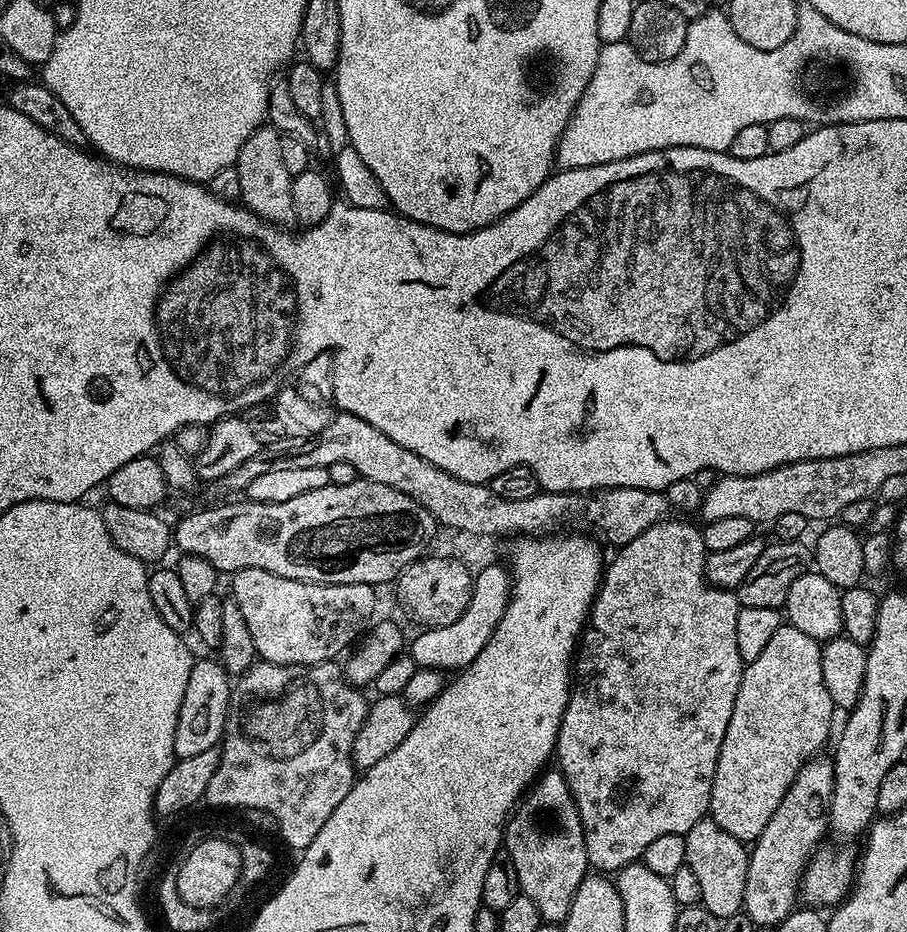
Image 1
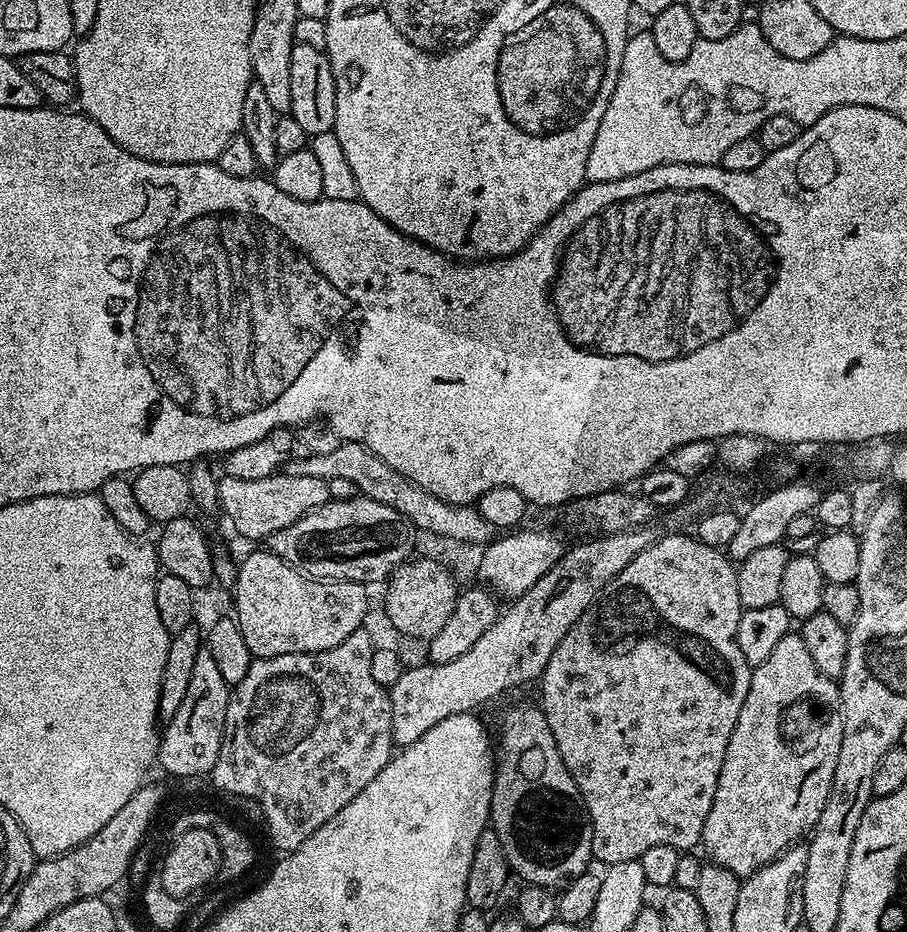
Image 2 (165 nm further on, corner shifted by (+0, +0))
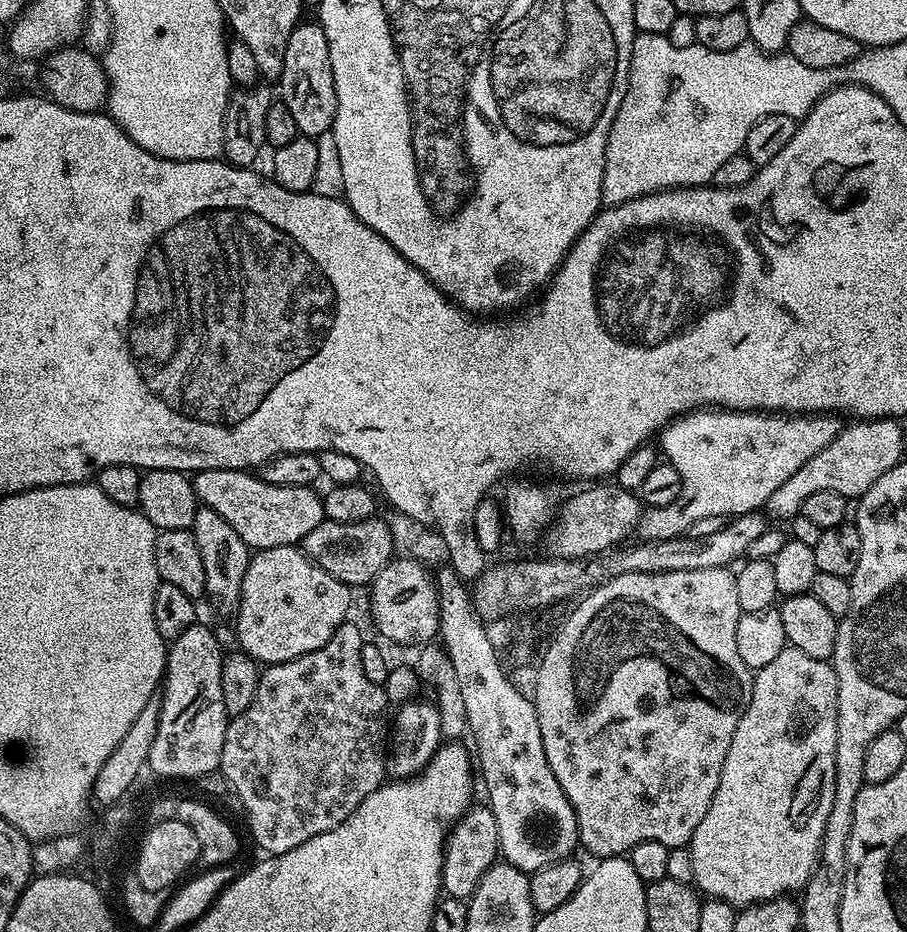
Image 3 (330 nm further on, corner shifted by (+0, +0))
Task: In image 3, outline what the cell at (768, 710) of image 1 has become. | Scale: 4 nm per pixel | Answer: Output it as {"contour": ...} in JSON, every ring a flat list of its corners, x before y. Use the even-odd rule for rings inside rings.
{"contour":[[785,646,782,654,778,654,778,658,774,658,774,662,769,662,766,666,755,669,754,679,752,681,752,701,746,706,746,710,742,714,742,718,738,722,738,730,734,730,734,738,730,742,730,750,726,750,726,758,722,762,722,778,718,778,718,790,714,790,714,802,710,802,710,810,706,810,706,818,702,818,702,822,698,822,698,830,694,830,692,835,691,849,694,858,694,884,697,889,705,897,713,900,724,900,727,904,731,904,737,910,750,908,754,904,761,904,767,900,779,900,787,897,789,894,799,893,808,884,808,879,815,872,817,864,820,862,820,847,824,841,824,831,826,830,826,822,830,818,830,808,834,806,834,778,836,777,836,743,838,742,838,714,836,713,836,672,832,669,831,663,818,658,809,658,806,654,802,654,802,650,791,646]]}

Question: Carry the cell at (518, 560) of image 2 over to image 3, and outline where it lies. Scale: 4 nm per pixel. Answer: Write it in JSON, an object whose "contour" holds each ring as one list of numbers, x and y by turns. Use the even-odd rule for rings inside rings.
{"contour":[[596,482,585,488,588,488,585,492,580,492,577,496,570,497,565,504,563,501,559,505,558,519,547,529,548,548,553,552,549,553,553,557,578,560,599,556,602,552,615,549,623,541,620,540,623,536,628,536,631,532,633,535,640,523,642,505,635,491,620,488,615,482]]}

